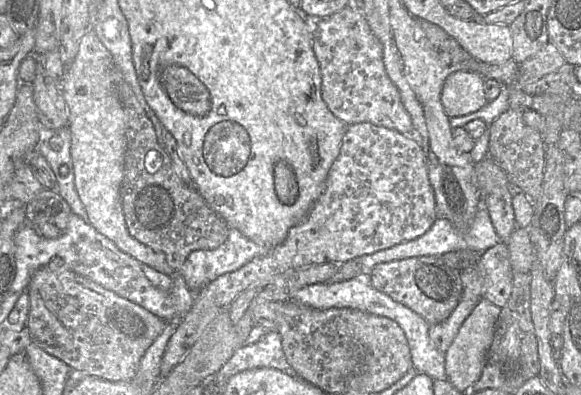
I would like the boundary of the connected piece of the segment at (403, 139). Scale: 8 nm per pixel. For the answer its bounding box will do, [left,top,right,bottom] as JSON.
[160,123,437,379]

